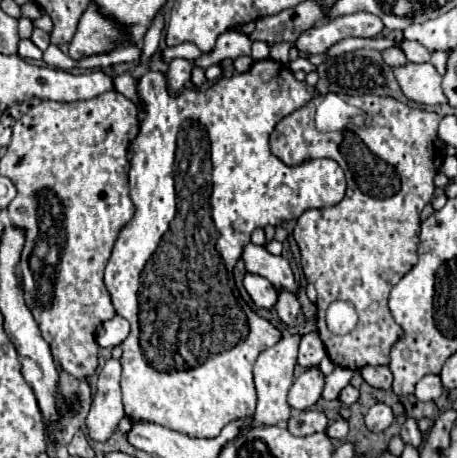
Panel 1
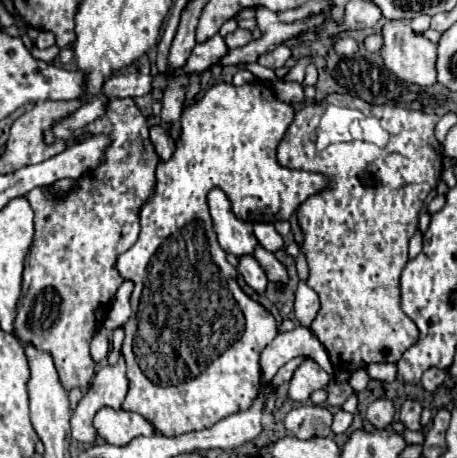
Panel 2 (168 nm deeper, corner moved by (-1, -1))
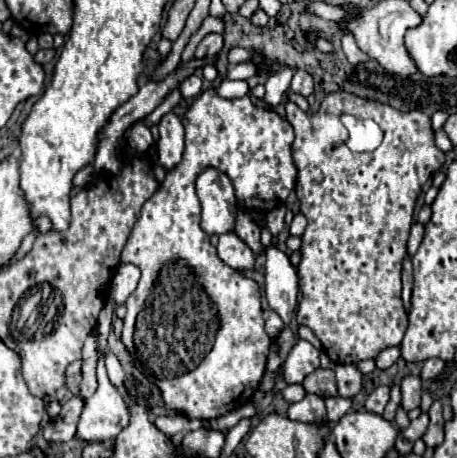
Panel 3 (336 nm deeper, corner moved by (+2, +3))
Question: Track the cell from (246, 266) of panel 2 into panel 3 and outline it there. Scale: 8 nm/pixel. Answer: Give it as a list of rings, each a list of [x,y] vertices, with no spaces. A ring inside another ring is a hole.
[[[226,232],[218,236],[218,256],[222,262],[236,270],[250,270],[254,268],[254,252],[234,234]]]

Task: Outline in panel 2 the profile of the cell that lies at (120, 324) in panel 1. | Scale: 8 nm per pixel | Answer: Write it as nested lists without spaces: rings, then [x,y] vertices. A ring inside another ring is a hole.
[[[123,282],[123,284],[119,286],[117,296],[115,296],[115,300],[113,300],[113,306],[111,306],[111,310],[109,310],[109,314],[107,314],[105,322],[103,322],[103,326],[105,326],[109,332],[113,332],[115,328],[125,326],[125,322],[129,320],[129,316],[131,316],[129,294],[131,294],[131,290],[133,290],[133,282]]]

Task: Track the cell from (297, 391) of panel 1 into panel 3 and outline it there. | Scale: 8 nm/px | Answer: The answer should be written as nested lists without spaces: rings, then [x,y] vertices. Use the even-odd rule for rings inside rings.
[[[298,340],[282,364],[284,380],[288,384],[300,384],[304,376],[314,372],[318,366],[318,350],[308,340]]]

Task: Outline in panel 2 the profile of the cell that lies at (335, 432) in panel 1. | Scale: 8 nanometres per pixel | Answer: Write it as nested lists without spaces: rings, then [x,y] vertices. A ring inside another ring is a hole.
[[[339,410],[339,412],[333,416],[333,426],[331,426],[333,432],[335,432],[335,434],[345,434],[347,428],[351,426],[351,420],[353,420],[353,414]]]

